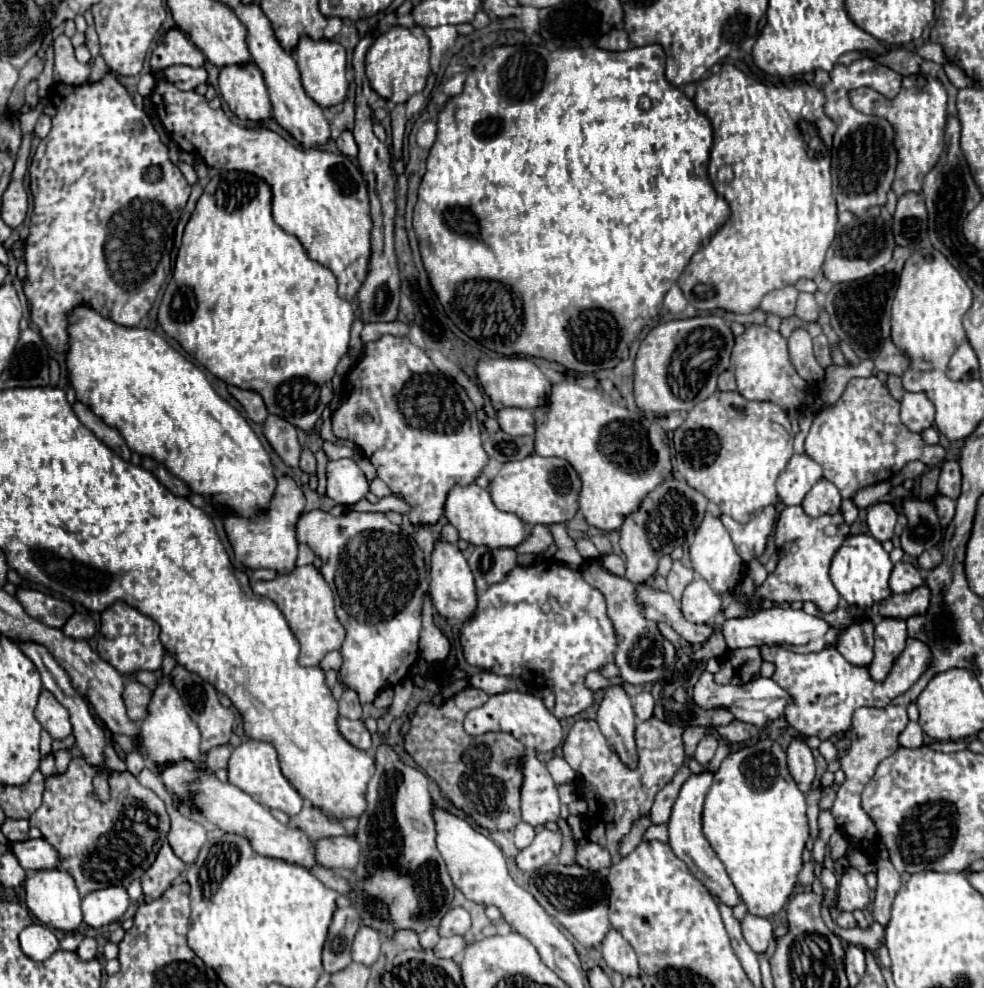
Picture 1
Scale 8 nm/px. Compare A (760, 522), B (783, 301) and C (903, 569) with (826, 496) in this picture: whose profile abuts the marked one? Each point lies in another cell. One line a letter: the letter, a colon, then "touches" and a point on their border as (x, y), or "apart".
A: apart
B: apart
C: apart

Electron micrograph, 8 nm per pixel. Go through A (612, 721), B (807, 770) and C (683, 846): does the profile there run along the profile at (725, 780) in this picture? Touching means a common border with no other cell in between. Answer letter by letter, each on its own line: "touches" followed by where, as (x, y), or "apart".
A: apart
B: touches (791, 775)
C: touches (711, 844)

